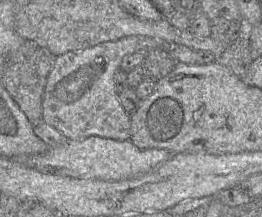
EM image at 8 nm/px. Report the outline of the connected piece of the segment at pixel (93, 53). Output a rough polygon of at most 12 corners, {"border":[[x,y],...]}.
{"border":[[128,36],[56,56],[42,121],[68,140],[129,140],[123,58],[168,44]]}

